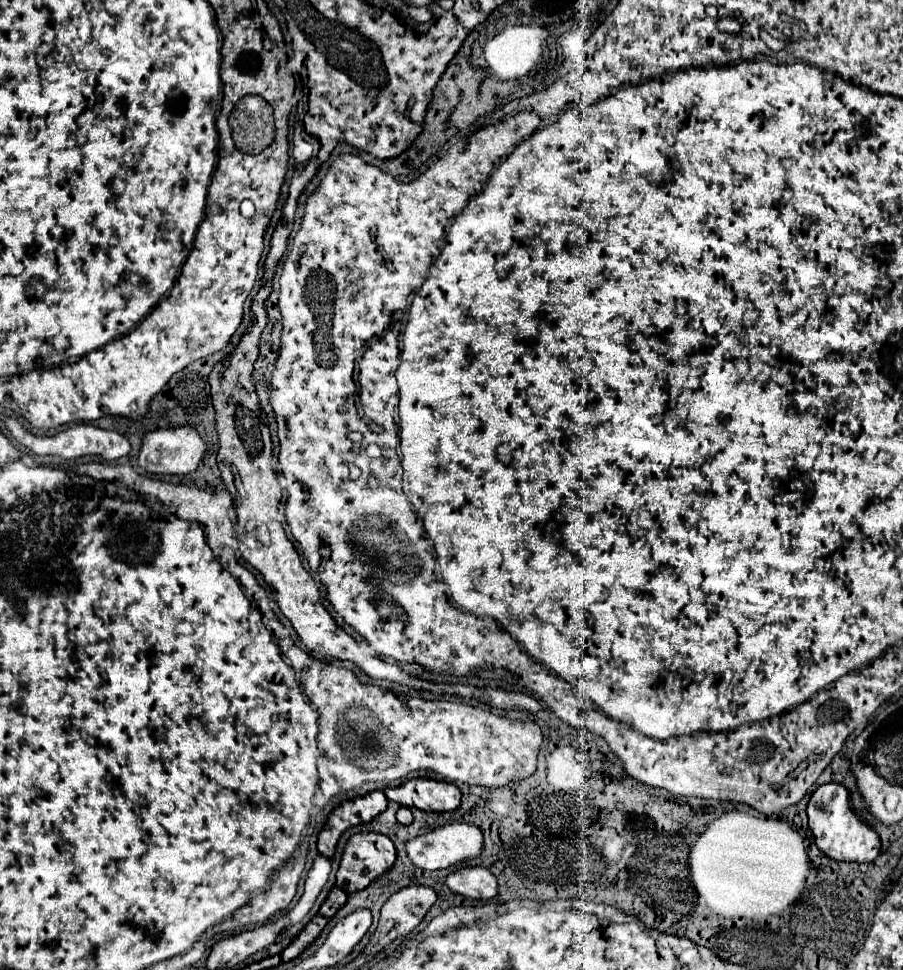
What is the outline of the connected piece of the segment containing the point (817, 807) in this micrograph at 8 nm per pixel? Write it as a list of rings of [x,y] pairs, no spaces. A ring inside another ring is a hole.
[[[826,784],[816,788],[808,802],[810,830],[814,832],[818,848],[838,862],[872,862],[880,852],[880,836],[854,812],[850,792],[844,784]]]

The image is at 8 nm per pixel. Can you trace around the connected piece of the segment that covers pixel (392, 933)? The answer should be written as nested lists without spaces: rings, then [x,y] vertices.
[[[408,886],[392,894],[382,906],[382,916],[370,946],[374,944],[382,950],[398,936],[410,934],[422,922],[434,902],[436,892],[428,886]]]

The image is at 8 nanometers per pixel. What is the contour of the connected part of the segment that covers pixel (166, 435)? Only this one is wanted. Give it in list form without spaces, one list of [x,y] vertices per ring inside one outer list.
[[[192,426],[182,428],[156,428],[142,436],[138,464],[150,474],[190,474],[200,464],[206,452],[206,444]]]

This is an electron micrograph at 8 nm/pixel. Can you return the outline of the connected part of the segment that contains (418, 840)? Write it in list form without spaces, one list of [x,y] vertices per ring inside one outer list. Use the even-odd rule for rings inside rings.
[[[460,822],[440,826],[428,834],[416,836],[406,842],[408,858],[412,860],[414,866],[418,866],[422,870],[440,870],[440,868],[454,866],[458,862],[466,862],[470,858],[476,858],[480,854],[480,850],[482,850],[482,830],[478,826],[460,824]]]

